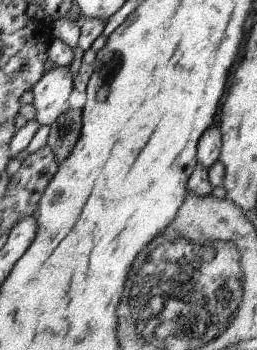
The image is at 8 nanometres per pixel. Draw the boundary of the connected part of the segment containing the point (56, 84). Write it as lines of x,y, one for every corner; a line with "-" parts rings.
55,66
44,75
40,83
34,87
34,105
37,118
42,126
53,126
62,115
70,109
70,96
74,92
75,79
70,67

